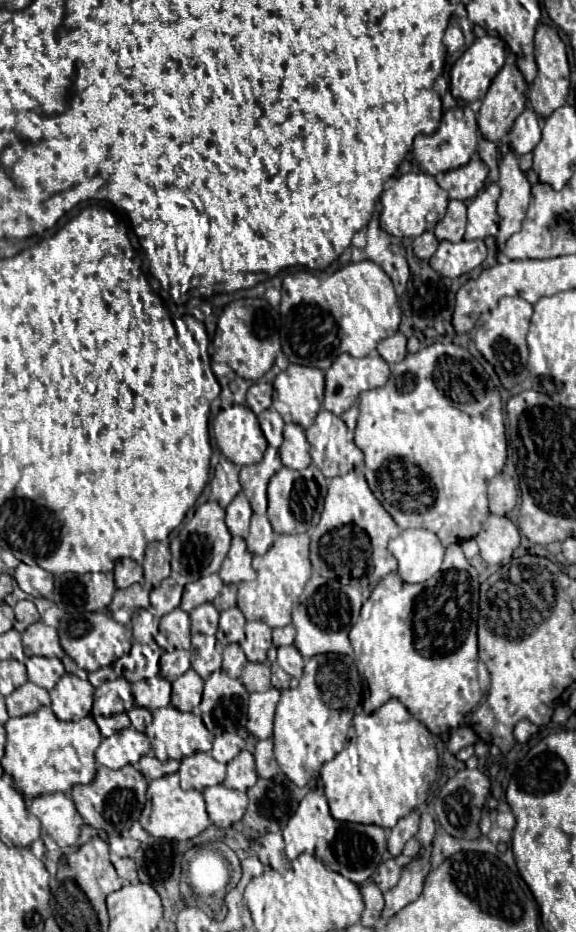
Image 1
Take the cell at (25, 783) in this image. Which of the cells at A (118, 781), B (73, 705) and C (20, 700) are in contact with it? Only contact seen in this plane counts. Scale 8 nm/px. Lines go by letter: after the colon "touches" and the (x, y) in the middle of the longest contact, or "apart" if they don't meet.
A: touches (94, 775)
B: touches (67, 720)
C: touches (30, 712)

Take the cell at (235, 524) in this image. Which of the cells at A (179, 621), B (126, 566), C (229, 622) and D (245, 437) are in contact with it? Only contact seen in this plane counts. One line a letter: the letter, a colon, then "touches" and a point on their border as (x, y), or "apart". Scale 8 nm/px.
A: apart
B: apart
C: apart
D: apart

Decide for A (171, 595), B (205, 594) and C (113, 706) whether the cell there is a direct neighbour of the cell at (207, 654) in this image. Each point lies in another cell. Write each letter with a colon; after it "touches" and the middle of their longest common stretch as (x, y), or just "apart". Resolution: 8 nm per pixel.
A: apart
B: apart
C: apart

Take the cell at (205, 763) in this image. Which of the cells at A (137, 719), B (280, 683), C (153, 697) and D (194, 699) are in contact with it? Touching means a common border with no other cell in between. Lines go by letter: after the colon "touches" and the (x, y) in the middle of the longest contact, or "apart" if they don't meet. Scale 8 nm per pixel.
A: apart
B: apart
C: apart
D: apart

